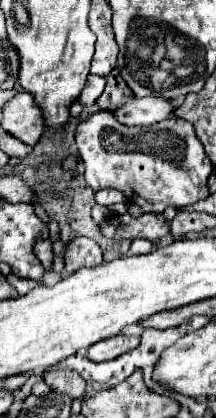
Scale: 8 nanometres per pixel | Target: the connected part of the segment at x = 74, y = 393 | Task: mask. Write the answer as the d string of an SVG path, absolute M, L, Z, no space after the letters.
M52 371L46 373L44 381L54 387L54 391L68 395L70 399L84 399L86 381L76 371Z

